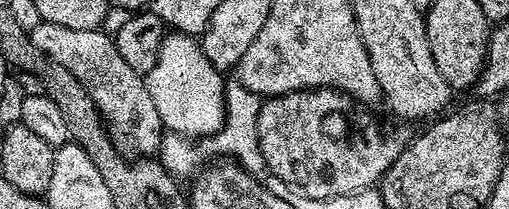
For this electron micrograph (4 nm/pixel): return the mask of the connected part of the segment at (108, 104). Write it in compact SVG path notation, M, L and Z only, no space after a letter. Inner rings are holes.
M40 22L30 32L34 45L42 49L58 65L66 65L82 85L86 85L88 95L100 110L105 124L110 125L113 143L129 157L152 157L160 150L166 130L158 117L157 106L147 92L145 76L140 75L130 65L122 53L118 53L116 40L103 29L66 29L66 25Z

